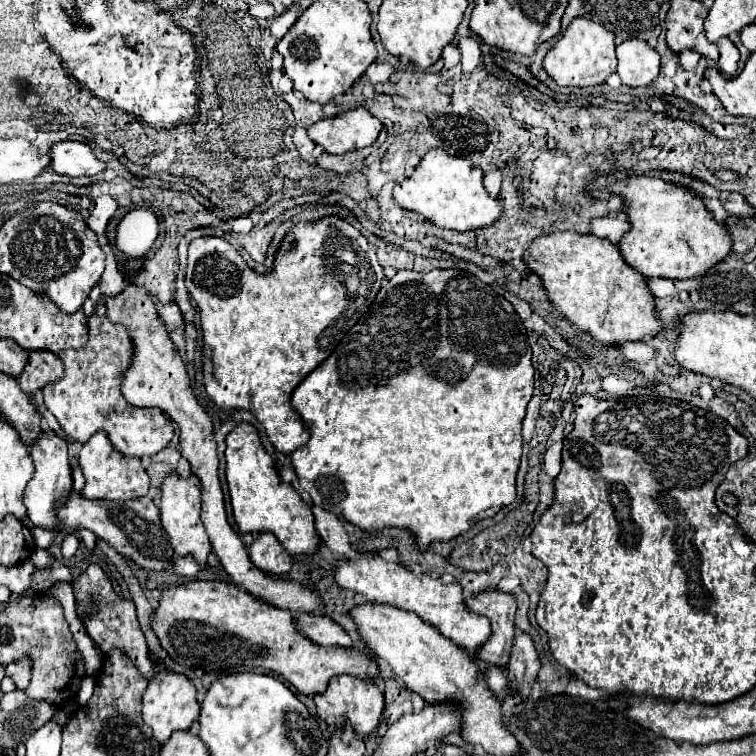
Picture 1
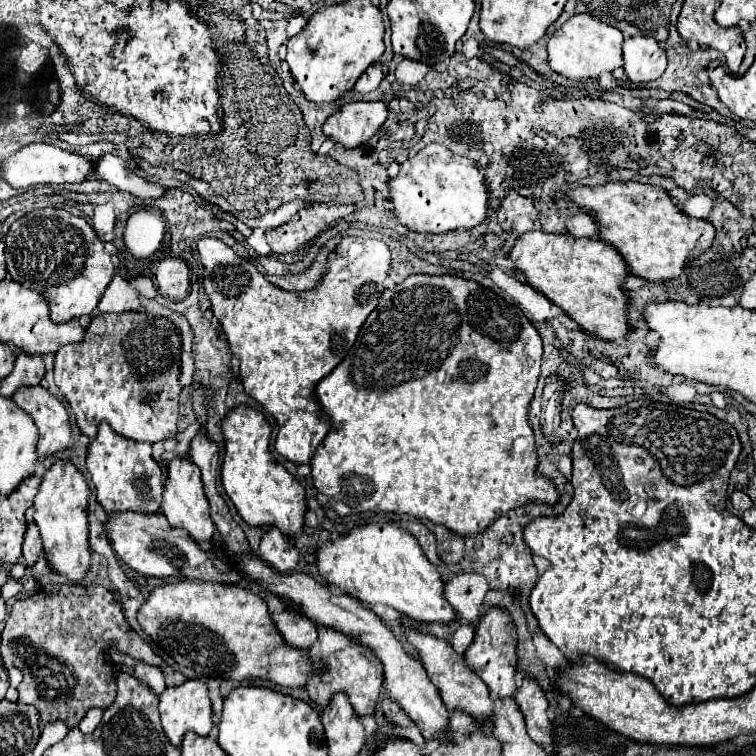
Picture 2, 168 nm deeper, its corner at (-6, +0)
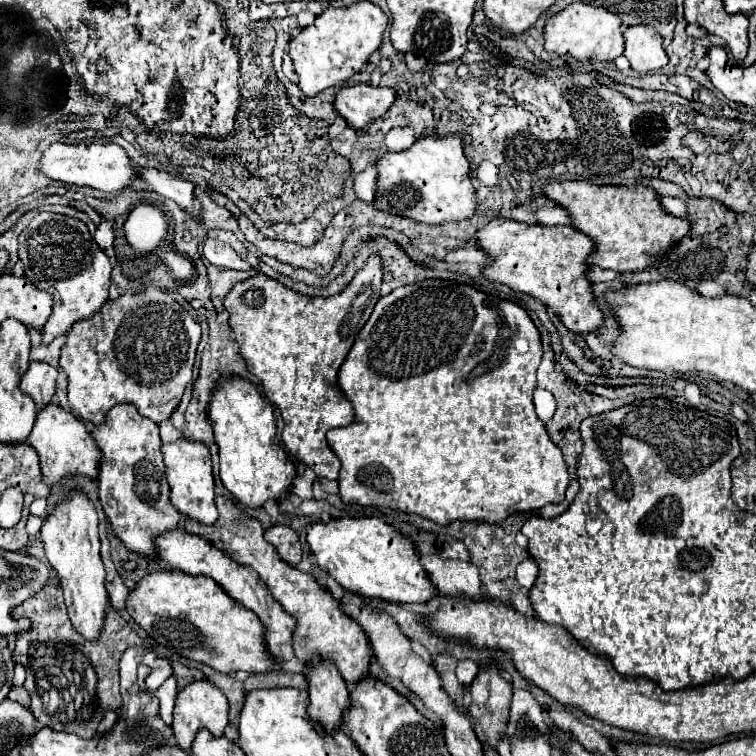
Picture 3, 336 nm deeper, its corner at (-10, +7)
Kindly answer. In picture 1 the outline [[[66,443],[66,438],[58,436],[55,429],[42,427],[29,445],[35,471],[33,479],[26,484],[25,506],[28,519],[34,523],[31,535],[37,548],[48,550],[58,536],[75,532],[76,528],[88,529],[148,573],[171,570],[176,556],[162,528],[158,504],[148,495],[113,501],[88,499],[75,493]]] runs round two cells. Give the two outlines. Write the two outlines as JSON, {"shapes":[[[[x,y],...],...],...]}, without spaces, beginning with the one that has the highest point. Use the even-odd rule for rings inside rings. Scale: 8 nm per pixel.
{"shapes":[[[[42,427],[39,435],[29,445],[29,452],[35,465],[33,479],[30,479],[25,488],[25,506],[27,517],[34,526],[49,529],[58,528],[58,521],[54,512],[57,502],[70,494],[73,488],[71,464],[67,451],[67,440],[58,436],[53,428]]],[[[70,490],[70,494],[60,499],[55,504],[54,512],[58,521],[58,528],[49,529],[34,526],[31,535],[35,539],[37,548],[47,549],[58,536],[64,533],[75,532],[78,529],[88,529],[106,541],[122,556],[126,556],[130,562],[134,562],[148,573],[160,570],[171,570],[173,558],[175,558],[172,546],[167,538],[166,531],[162,528],[160,510],[148,495],[136,497],[126,501],[113,501],[106,499],[88,499],[82,494]]]]}

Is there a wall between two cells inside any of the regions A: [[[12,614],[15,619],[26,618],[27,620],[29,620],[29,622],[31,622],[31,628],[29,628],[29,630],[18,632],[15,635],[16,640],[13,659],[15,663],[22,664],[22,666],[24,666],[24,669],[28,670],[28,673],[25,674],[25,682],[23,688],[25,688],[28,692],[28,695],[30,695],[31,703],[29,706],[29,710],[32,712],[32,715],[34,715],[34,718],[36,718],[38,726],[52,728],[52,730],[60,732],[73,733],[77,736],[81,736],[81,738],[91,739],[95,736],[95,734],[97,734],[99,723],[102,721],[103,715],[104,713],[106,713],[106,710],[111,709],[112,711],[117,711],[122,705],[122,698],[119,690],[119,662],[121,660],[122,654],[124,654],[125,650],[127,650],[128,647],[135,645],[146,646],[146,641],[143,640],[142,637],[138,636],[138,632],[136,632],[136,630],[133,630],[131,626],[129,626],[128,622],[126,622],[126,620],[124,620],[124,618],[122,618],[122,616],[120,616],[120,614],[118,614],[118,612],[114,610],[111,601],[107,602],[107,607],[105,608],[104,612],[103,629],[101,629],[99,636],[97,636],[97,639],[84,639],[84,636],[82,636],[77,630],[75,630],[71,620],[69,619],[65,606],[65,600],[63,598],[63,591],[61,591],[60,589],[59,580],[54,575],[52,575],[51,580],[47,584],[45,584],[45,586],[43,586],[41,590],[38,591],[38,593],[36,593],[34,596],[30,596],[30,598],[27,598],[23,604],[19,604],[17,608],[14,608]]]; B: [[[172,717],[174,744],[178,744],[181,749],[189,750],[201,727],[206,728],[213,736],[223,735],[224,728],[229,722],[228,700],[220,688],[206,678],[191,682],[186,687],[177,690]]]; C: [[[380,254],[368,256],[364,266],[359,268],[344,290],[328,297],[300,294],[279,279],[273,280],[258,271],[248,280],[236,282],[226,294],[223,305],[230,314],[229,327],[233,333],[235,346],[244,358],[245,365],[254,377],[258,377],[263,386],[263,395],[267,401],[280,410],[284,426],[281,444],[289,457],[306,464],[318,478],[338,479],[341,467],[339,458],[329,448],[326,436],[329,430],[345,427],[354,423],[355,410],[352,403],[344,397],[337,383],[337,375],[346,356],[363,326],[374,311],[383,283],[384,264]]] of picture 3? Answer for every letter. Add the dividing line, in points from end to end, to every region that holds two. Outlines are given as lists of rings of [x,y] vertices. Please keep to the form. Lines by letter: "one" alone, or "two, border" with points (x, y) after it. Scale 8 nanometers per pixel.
A: one
B: one
C: one

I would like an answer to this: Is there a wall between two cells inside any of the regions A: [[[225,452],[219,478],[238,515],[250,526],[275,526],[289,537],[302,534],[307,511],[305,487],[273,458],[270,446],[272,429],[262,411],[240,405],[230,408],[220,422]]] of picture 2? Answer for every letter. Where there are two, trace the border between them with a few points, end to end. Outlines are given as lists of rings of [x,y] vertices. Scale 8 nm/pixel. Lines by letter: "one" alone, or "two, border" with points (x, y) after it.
A: one

